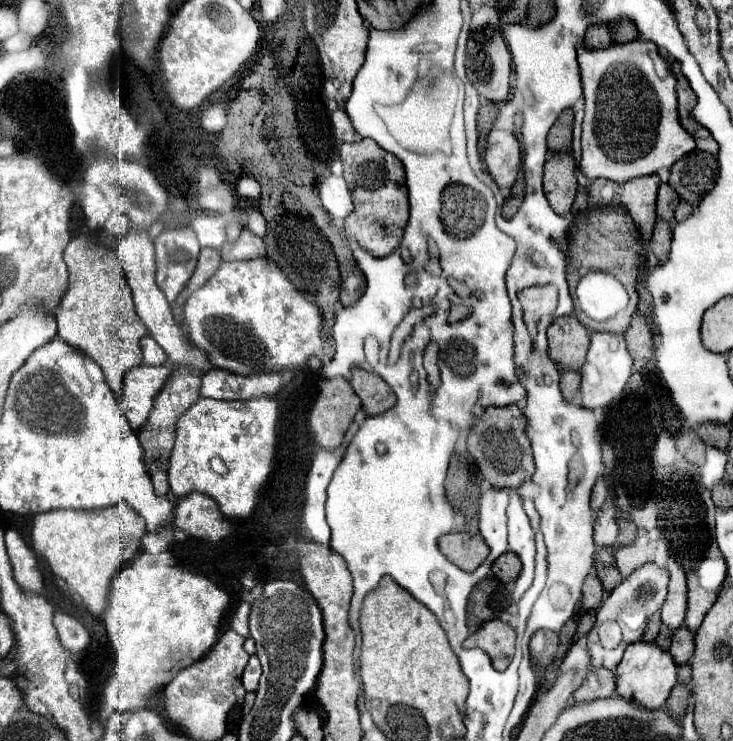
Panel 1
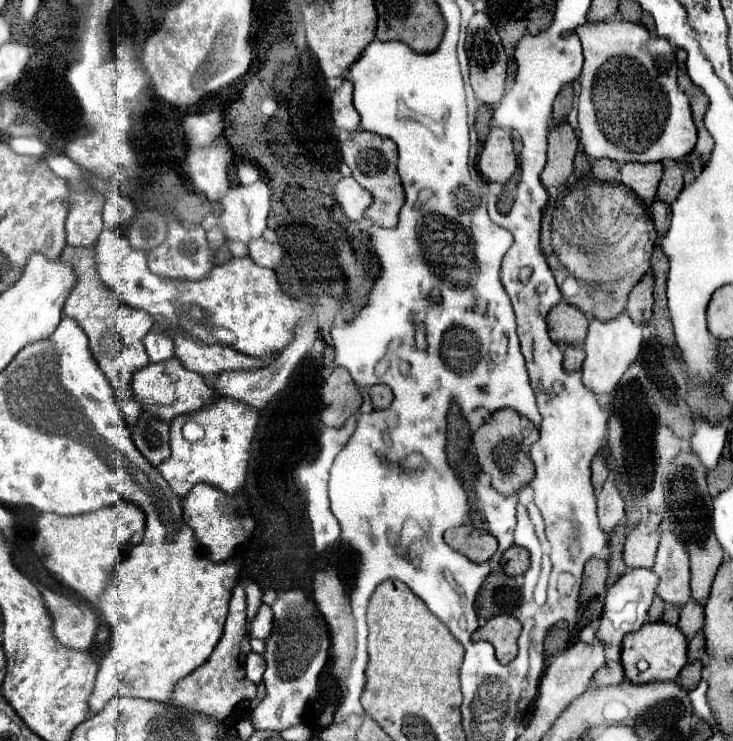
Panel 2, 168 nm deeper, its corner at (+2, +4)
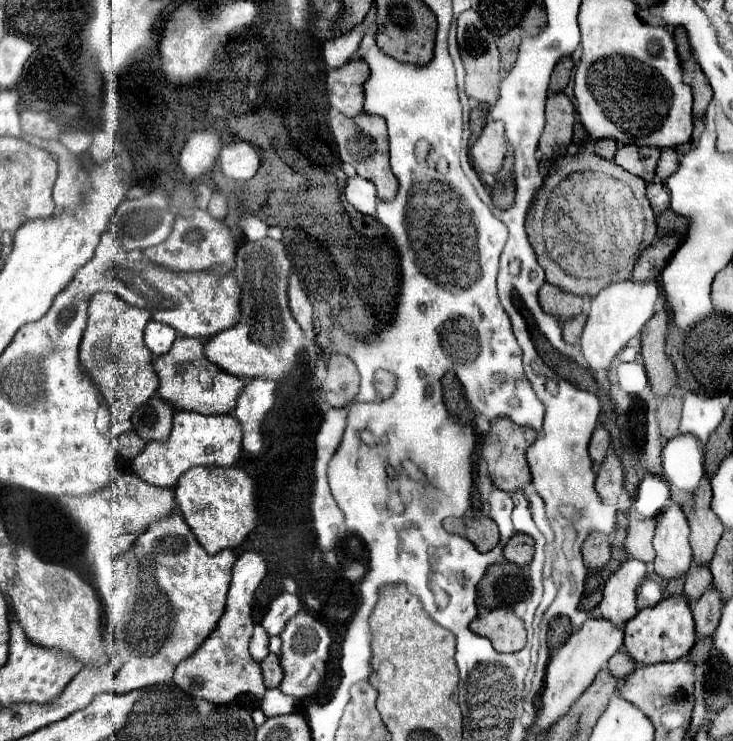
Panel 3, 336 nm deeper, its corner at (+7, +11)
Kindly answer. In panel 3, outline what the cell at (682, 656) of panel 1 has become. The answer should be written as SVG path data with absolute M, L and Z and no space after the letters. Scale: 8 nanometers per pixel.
M691 565L685 579L685 597L695 603L711 587L711 571L705 565Z

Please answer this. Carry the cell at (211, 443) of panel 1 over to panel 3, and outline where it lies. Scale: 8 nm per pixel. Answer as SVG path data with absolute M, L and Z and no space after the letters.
M175 411L169 439L147 443L147 447L133 459L131 467L143 481L155 487L173 489L179 477L191 467L231 467L241 453L241 439L243 433L239 433L239 421L235 421L235 415L231 413L199 415L195 411Z

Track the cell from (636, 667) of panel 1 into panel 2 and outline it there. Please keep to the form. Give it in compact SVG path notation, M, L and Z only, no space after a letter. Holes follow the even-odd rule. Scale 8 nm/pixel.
M662 620L646 622L640 630L628 632L624 636L624 640L622 640L622 664L624 664L626 678L632 680L634 684L644 684L648 680L678 678L680 670L688 662L688 654L686 652L688 652L688 638L682 634L682 630L678 626L666 624ZM638 660L646 660L650 664L646 672L638 672L638 668L636 668Z

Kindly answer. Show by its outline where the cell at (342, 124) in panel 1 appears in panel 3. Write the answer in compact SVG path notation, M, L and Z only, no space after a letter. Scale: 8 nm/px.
M349 61L327 75L329 103L345 117L355 117L363 111L363 81L369 75L369 67L361 61Z

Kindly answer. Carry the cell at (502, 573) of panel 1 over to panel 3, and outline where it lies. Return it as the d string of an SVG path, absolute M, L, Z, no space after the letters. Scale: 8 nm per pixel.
M517 533L507 541L503 553L505 553L507 561L523 567L533 559L533 539L529 535Z

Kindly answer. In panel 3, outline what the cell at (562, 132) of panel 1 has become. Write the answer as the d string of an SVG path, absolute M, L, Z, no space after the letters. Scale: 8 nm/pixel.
M571 57L563 59L563 61L555 67L555 71L553 71L553 75L551 75L551 85L549 85L549 89L551 89L553 93L561 93L561 91L567 87L569 77L571 77L571 69L573 69Z

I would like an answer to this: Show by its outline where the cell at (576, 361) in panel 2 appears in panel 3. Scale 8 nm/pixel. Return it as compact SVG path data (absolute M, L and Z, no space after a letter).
M577 315L569 321L565 321L563 325L563 339L571 345L575 345L581 337L581 331L583 331L583 325L585 325L585 315Z

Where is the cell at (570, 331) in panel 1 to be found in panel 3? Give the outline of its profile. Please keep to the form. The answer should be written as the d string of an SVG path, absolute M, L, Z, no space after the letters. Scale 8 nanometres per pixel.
M545 283L539 289L539 303L541 303L541 309L545 313L551 313L553 317L559 317L559 321L567 321L567 319L581 313L583 299Z

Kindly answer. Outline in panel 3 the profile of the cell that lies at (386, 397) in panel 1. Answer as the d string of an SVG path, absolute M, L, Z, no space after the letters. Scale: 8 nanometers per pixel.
M377 371L375 373L375 389L383 399L387 399L395 389L395 377L389 371Z

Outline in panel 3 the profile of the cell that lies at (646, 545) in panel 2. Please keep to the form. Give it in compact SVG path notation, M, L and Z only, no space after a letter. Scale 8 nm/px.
M631 515L629 527L627 527L627 537L625 537L625 549L633 559L639 559L643 563L651 563L655 559L653 551L653 529L655 529L655 517L637 517Z

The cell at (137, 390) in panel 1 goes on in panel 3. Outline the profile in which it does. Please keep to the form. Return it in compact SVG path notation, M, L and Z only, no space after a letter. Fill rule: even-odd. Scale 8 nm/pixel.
M177 337L171 351L161 355L159 359L153 361L153 369L159 375L159 389L157 395L165 399L169 405L175 409L189 409L197 411L203 415L211 413L231 413L235 409L235 401L245 387L245 379L239 379L217 365L209 363L203 357L203 339L193 339L193 337ZM201 369L203 369L203 385L201 385Z

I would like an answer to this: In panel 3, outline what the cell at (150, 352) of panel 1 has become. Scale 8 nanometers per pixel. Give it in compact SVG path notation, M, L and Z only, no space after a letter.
M149 321L147 327L145 327L145 345L149 347L149 351L155 357L167 353L171 349L175 337L177 337L177 331L173 327L169 327L169 325Z

